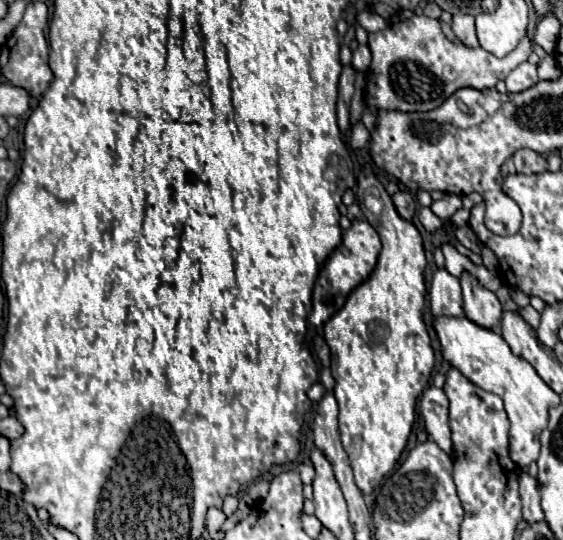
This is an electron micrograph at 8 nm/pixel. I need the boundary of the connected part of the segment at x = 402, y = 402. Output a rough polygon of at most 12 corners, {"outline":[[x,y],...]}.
{"outline":[[372,167],[368,279],[324,323],[362,493],[398,463],[434,351],[422,235]]}

